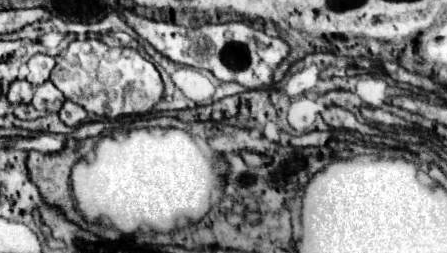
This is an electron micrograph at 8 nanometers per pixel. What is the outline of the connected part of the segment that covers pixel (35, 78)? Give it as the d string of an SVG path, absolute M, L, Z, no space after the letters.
M35 54L29 62L29 74L27 74L27 80L33 84L33 86L39 86L43 84L45 80L49 80L49 74L55 66L55 58L53 56L45 56L45 54Z

